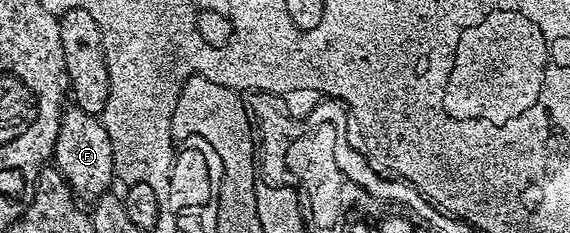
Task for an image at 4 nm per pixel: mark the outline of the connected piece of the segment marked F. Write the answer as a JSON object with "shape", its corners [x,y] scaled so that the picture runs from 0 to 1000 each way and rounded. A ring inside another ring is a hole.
{"shape":[[[121,455],[107,485],[107,536],[104,541],[104,592],[96,609],[91,700],[102,738],[109,738],[114,777],[125,798],[130,841],[137,863],[168,867],[175,841],[186,837],[191,807],[202,790],[202,678],[195,644],[195,592],[188,592],[188,558],[179,541],[172,502],[153,489],[153,472],[133,455]]]}

